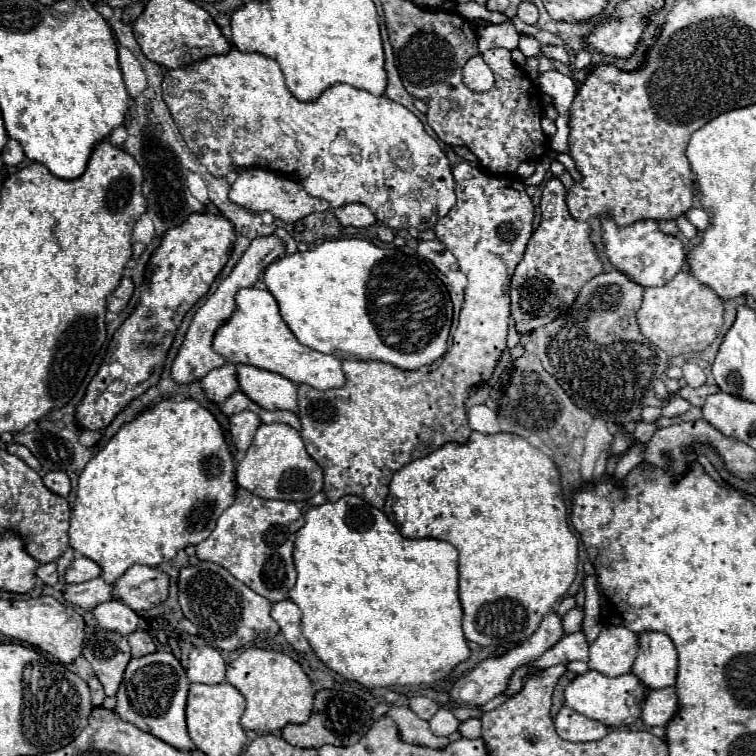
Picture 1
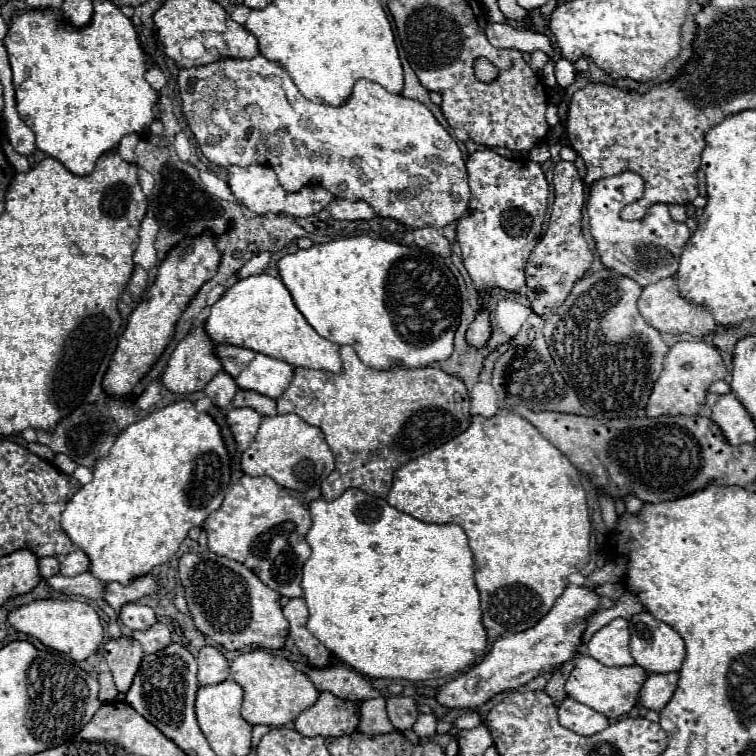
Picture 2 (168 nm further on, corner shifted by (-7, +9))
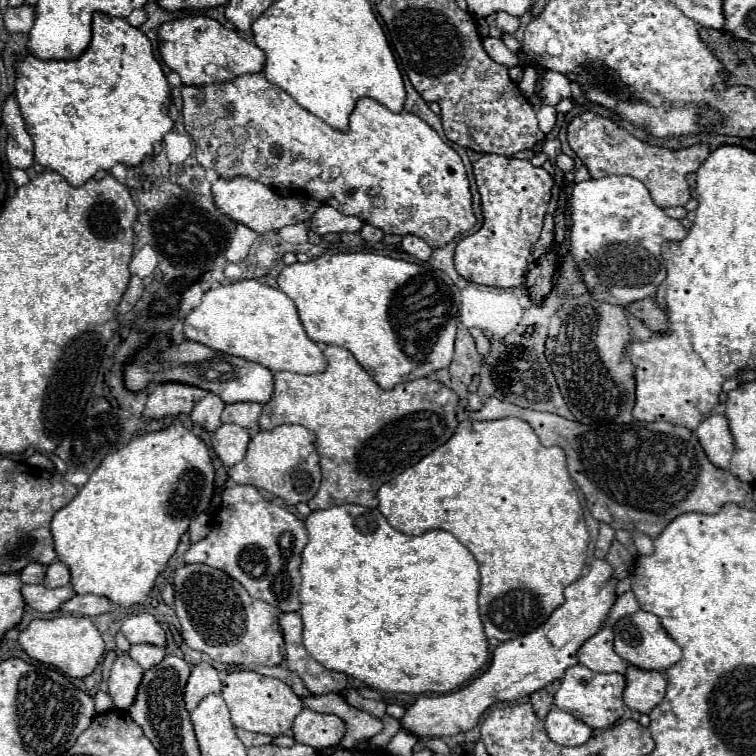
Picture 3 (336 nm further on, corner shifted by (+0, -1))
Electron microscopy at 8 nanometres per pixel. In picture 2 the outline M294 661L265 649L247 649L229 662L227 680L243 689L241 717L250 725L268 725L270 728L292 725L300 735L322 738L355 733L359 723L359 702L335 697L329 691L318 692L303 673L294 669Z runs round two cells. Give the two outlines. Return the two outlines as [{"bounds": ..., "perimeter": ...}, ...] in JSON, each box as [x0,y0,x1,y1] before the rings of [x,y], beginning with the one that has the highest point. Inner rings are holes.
[{"bounds":[227,649,320,728],"perimeter":[[[247,649],[229,662],[227,680],[238,683],[243,689],[241,717],[250,725],[268,725],[270,728],[292,725],[298,715],[312,707],[320,692],[303,673],[303,669],[294,669],[294,661],[279,653],[265,649]]]},{"bounds":[292,692,359,737],"perimeter":[[[320,692],[316,703],[304,709],[292,727],[305,737],[339,737],[355,733],[359,723],[359,702]]]}]

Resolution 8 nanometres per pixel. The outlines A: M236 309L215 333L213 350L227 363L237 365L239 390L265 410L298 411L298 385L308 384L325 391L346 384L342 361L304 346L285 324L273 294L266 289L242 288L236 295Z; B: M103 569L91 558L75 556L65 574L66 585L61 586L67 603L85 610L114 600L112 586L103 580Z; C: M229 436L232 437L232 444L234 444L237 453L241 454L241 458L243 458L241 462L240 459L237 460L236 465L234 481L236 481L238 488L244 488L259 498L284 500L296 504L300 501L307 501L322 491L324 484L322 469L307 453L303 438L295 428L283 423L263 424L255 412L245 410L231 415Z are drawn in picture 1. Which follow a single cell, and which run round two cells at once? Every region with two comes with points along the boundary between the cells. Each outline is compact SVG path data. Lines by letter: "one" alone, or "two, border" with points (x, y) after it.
A: two, border (237, 365), (244, 363), (274, 371), (297, 385)
B: two, border (100, 576), (98, 575), (80, 583), (66, 583)
C: two, border (261, 423), (252, 439), (242, 455)

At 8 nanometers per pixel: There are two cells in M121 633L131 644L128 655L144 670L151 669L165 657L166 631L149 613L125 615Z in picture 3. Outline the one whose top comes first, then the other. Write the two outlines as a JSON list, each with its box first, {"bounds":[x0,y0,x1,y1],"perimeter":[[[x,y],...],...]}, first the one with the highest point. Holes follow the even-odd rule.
[{"bounds":[120,613,166,647],"perimeter":[[[149,613],[125,615],[120,626],[121,633],[131,645],[150,643],[150,645],[166,647],[166,631],[161,628],[160,623],[155,621],[155,617],[149,615]]]},{"bounds":[128,643,165,670],"perimeter":[[[150,643],[131,645],[128,655],[144,670],[151,669],[165,657],[165,648]]]}]

